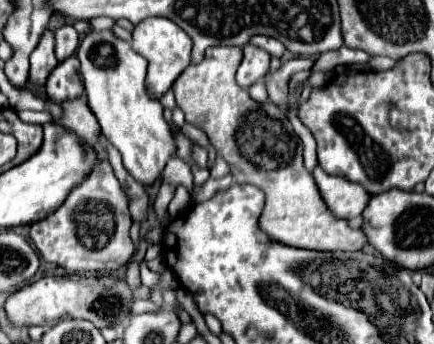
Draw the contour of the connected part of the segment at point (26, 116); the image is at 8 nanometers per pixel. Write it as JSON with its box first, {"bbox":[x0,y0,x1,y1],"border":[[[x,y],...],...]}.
{"bbox":[17,111,53,125],"border":[[[17,111],[19,119],[25,123],[35,123],[35,125],[43,125],[49,119],[53,119],[49,113],[41,113],[41,111]]]}

